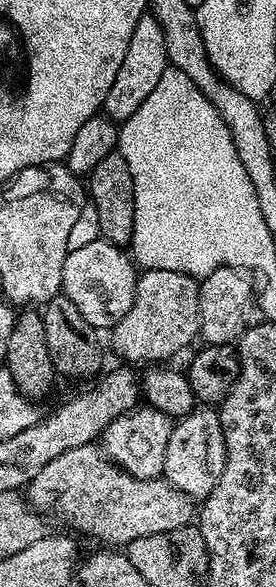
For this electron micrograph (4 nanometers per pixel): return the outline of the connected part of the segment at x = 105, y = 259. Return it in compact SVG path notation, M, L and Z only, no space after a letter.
M95 239L79 251L69 251L63 263L61 288L64 296L79 307L79 311L98 331L112 330L113 326L131 311L131 303L137 290L138 266L122 246L104 239Z

